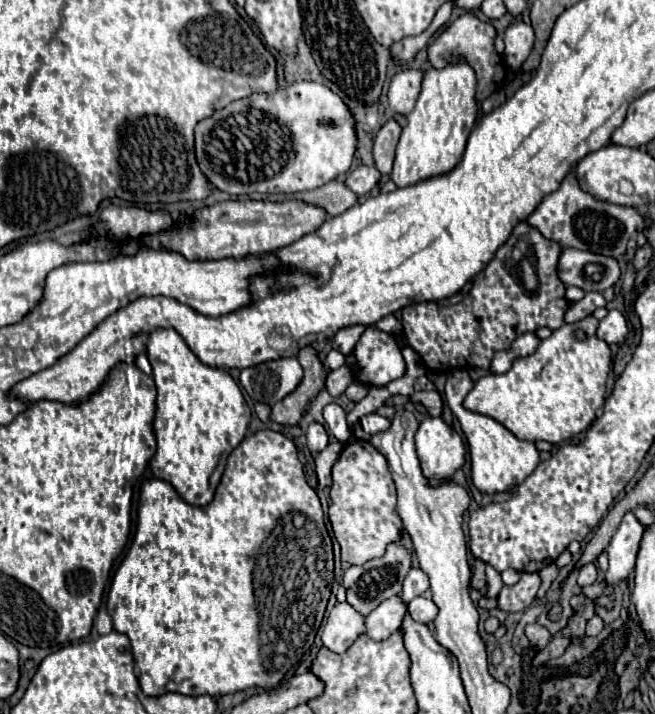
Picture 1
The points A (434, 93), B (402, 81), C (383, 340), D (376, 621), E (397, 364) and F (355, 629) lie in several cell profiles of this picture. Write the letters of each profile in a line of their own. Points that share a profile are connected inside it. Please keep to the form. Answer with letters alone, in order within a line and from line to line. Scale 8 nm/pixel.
A
B
C E
D
F

